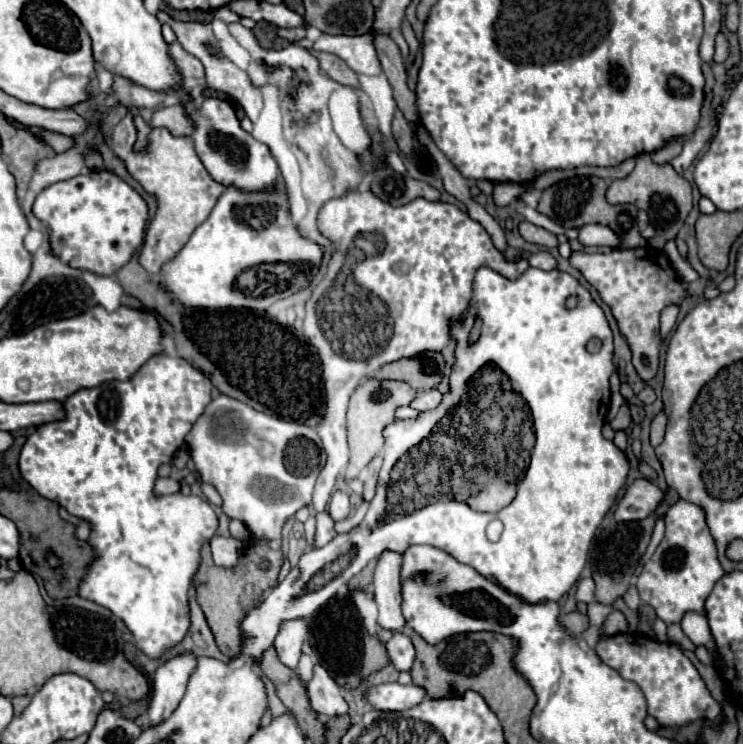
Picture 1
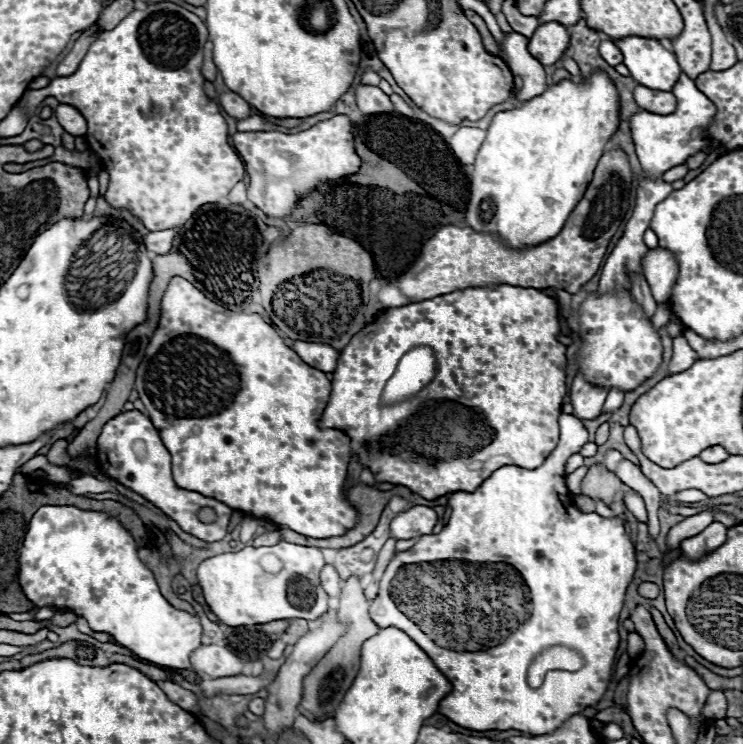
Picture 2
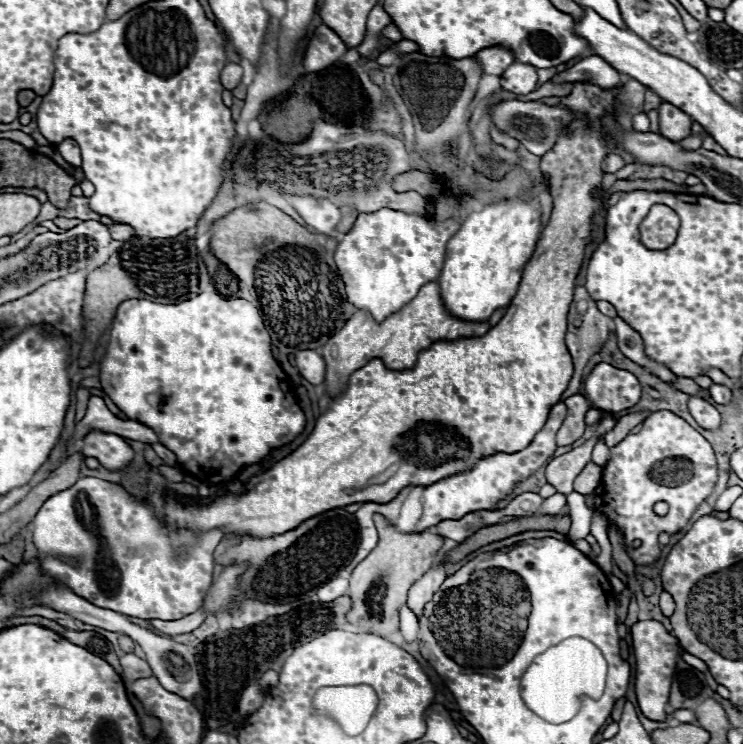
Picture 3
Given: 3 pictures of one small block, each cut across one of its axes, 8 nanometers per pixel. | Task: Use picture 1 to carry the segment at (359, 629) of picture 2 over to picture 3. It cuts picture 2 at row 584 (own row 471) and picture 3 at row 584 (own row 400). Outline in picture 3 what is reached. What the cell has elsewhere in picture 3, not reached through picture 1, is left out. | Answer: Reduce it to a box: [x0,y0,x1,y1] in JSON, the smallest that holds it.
[346,516,444,636]

